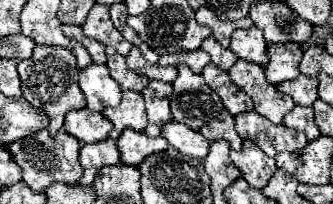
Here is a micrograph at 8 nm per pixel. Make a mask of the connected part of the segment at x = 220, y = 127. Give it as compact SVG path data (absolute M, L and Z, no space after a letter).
M222 109L222 111L218 113L218 117L214 117L212 121L208 121L208 123L200 129L200 133L202 133L206 139L210 139L210 141L226 139L234 151L238 151L238 149L242 147L242 139L240 139L240 135L238 135L236 129L234 129L234 117L232 117L226 109Z

